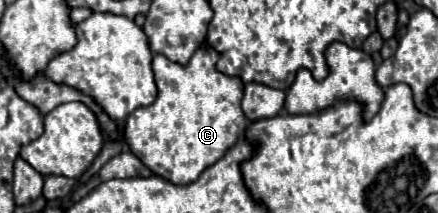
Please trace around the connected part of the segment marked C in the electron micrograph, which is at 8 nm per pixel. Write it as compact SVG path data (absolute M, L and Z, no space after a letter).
M210 47L198 49L186 67L172 63L164 55L156 53L152 59L152 71L154 71L156 87L158 87L158 97L152 105L136 109L126 119L124 137L126 137L126 145L130 147L130 151L152 173L156 173L172 183L184 185L184 183L196 181L206 167L214 165L242 137L242 133L248 125L248 119L244 117L244 113L240 109L244 83L238 77L228 77L224 73L218 73L216 61L218 61L218 53Z

